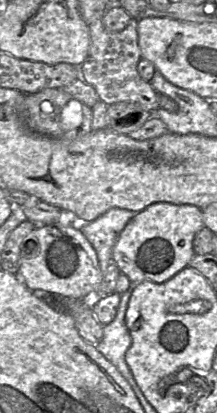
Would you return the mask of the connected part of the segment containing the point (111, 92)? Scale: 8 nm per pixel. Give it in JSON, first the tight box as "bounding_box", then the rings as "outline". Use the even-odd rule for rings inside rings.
{"bounding_box":[80,18,160,112],"outline":[[[132,18],[128,26],[119,32],[106,30],[103,19],[92,22],[89,28],[91,43],[89,54],[80,66],[81,79],[94,87],[100,99],[107,105],[132,102],[149,112],[160,108],[158,93],[138,72],[138,63],[142,59],[138,44],[138,20]]]}

